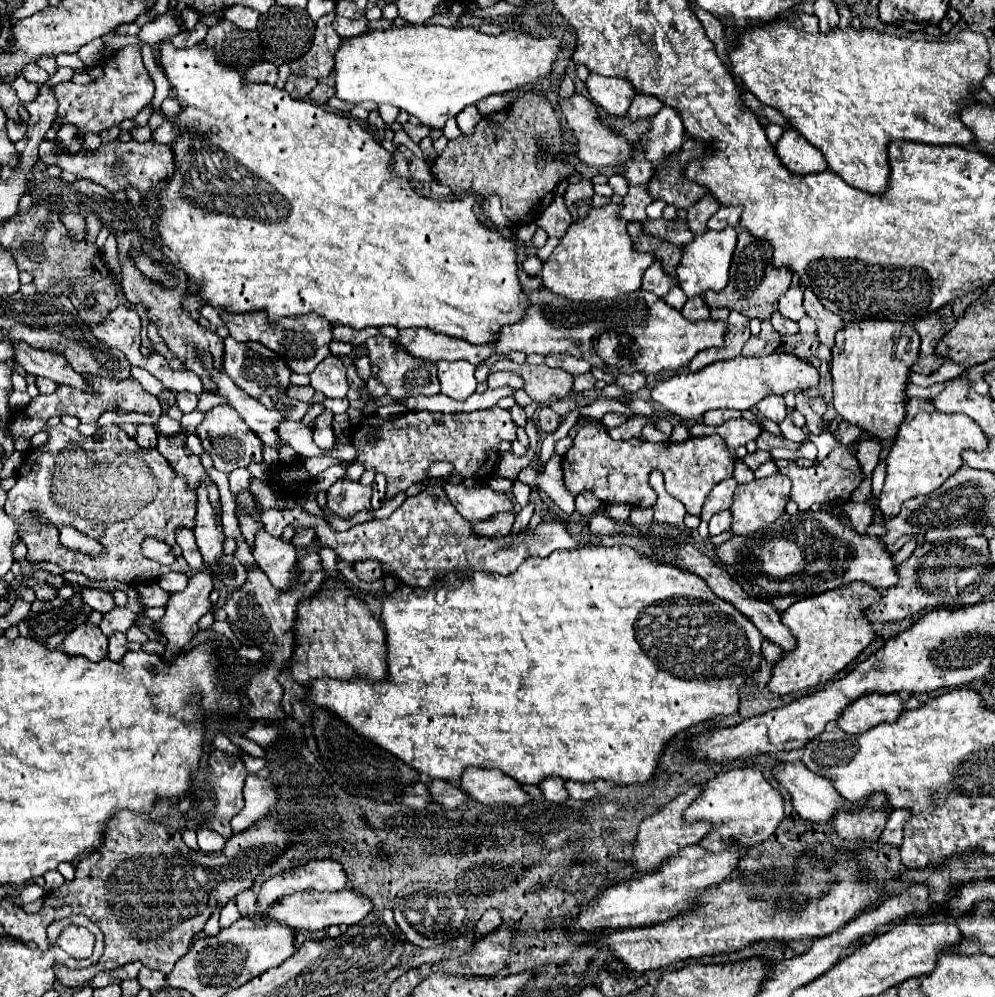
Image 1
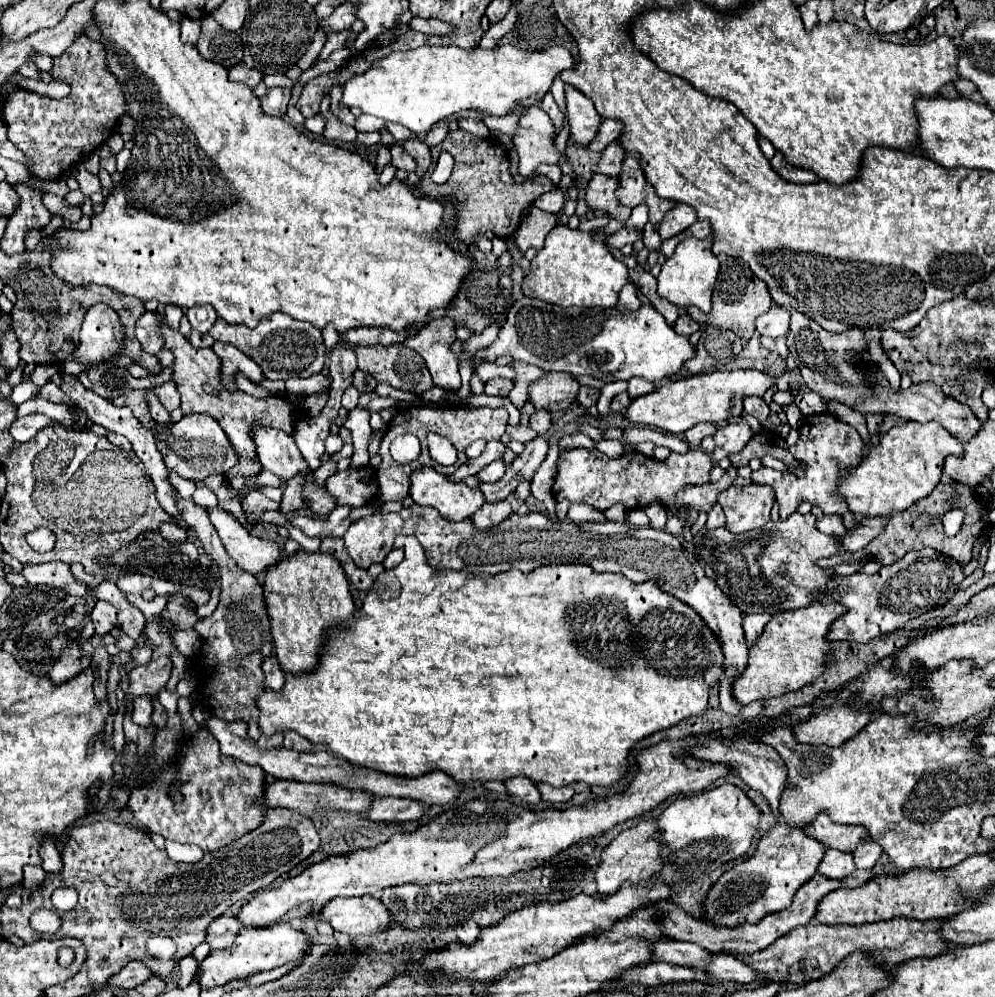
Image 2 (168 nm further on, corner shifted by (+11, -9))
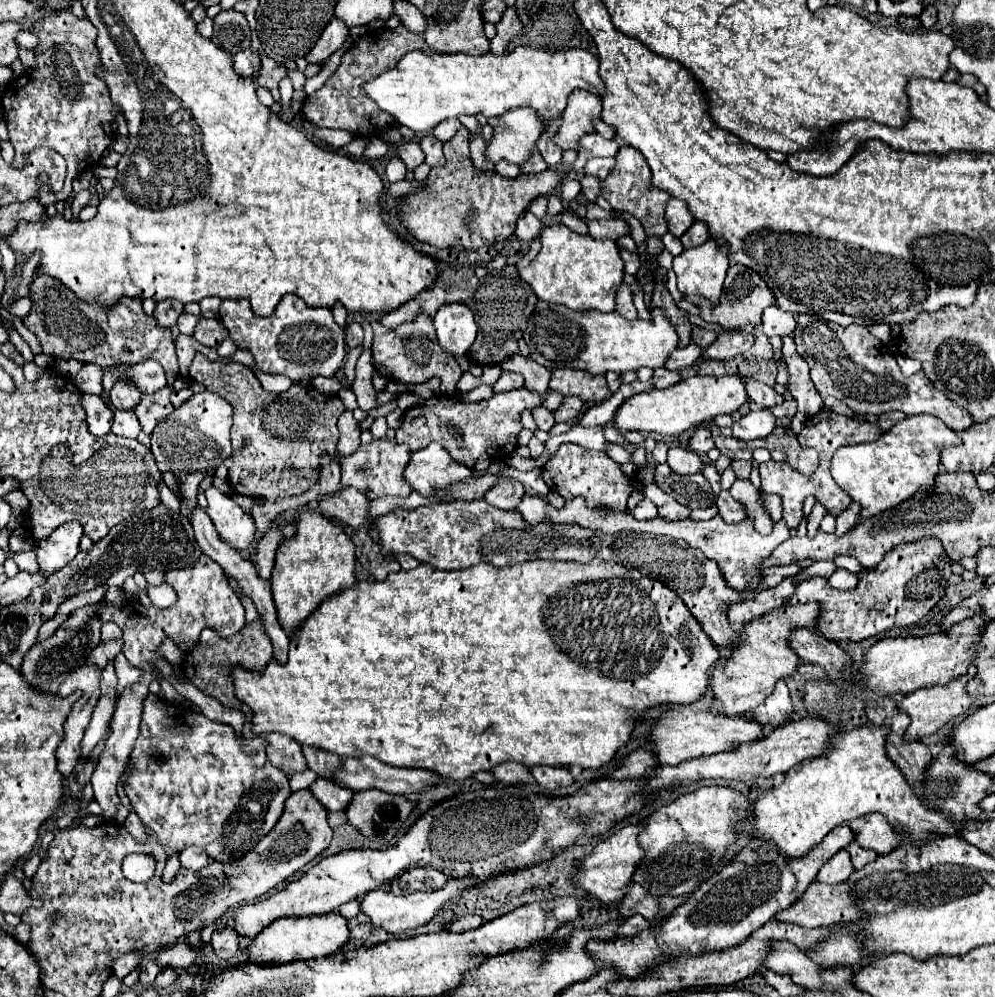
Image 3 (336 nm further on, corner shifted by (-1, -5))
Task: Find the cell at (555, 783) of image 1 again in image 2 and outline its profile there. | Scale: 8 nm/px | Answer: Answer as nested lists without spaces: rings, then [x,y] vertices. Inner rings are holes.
[[[514,777],[514,779],[508,779],[504,781],[506,789],[510,795],[514,795],[516,799],[528,803],[528,805],[534,805],[540,801],[540,793],[536,789],[536,783],[526,779],[526,777]]]

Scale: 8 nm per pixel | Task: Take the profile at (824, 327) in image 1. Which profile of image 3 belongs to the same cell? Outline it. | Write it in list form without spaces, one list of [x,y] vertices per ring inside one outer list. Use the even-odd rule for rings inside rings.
[[[798,315],[794,329],[794,343],[798,353],[810,365],[812,381],[822,397],[832,395],[844,401],[852,411],[860,415],[882,415],[886,411],[898,409],[906,415],[936,415],[942,419],[952,431],[958,435],[966,431],[966,427],[974,425],[972,415],[956,405],[950,397],[938,391],[930,379],[920,371],[912,377],[904,377],[896,363],[896,357],[888,351],[884,343],[880,343],[868,327],[848,325],[840,327],[838,323],[830,323],[818,319],[818,315]]]

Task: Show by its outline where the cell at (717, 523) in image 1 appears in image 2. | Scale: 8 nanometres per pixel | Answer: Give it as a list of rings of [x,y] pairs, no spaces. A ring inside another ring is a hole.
[[[714,503],[714,507],[708,511],[708,521],[706,521],[706,525],[708,525],[708,527],[724,527],[724,523],[726,523],[724,511],[722,511],[722,507],[720,507],[718,503]]]

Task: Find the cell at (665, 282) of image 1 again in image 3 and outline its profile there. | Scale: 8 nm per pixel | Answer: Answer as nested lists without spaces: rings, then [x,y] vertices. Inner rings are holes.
[[[622,285],[622,287],[620,287],[616,311],[618,311],[620,315],[624,315],[626,319],[636,319],[636,317],[638,317],[638,311],[636,311],[636,307],[634,307],[634,293],[632,293],[630,285]]]

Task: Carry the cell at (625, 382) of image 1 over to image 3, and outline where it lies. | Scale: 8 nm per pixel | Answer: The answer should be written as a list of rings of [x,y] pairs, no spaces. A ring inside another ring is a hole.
[[[656,369],[654,375],[652,375],[652,383],[656,389],[664,389],[664,387],[670,387],[670,385],[676,385],[680,381],[680,373],[676,371],[668,371],[668,369]]]

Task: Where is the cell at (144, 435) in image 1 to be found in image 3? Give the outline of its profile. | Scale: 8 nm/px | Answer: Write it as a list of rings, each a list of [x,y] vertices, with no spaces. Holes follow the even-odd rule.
[[[116,411],[114,413],[114,421],[112,421],[112,433],[122,435],[122,437],[138,437],[138,433],[142,431],[134,411]]]

